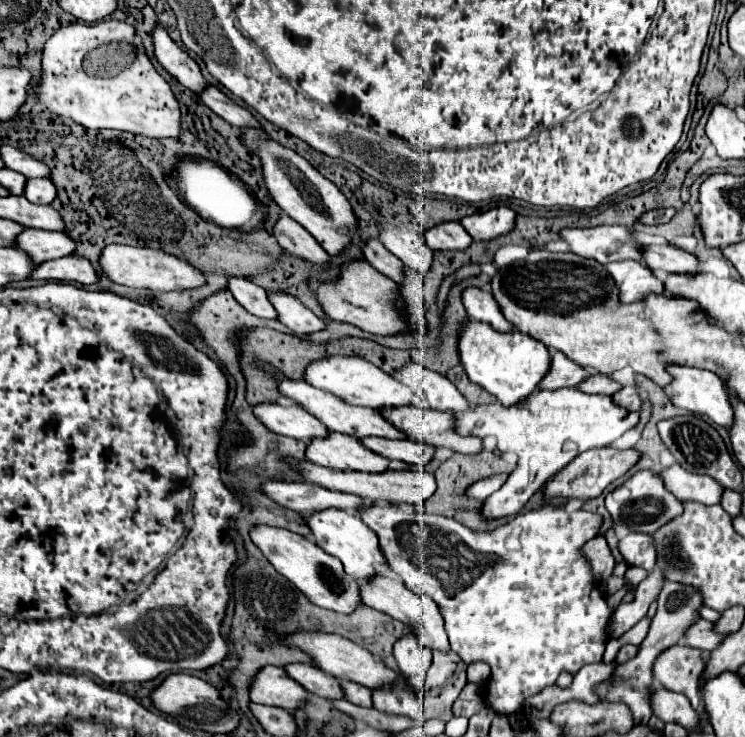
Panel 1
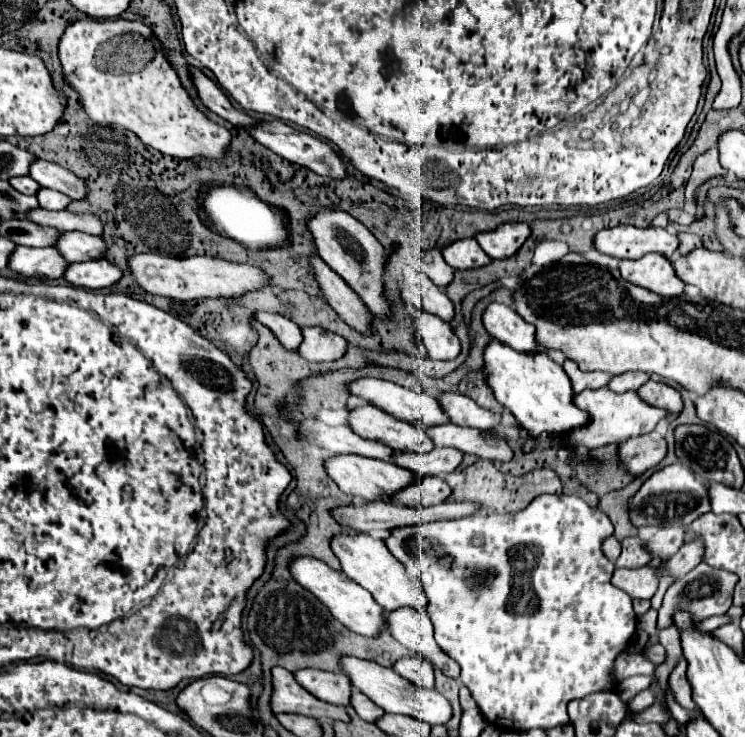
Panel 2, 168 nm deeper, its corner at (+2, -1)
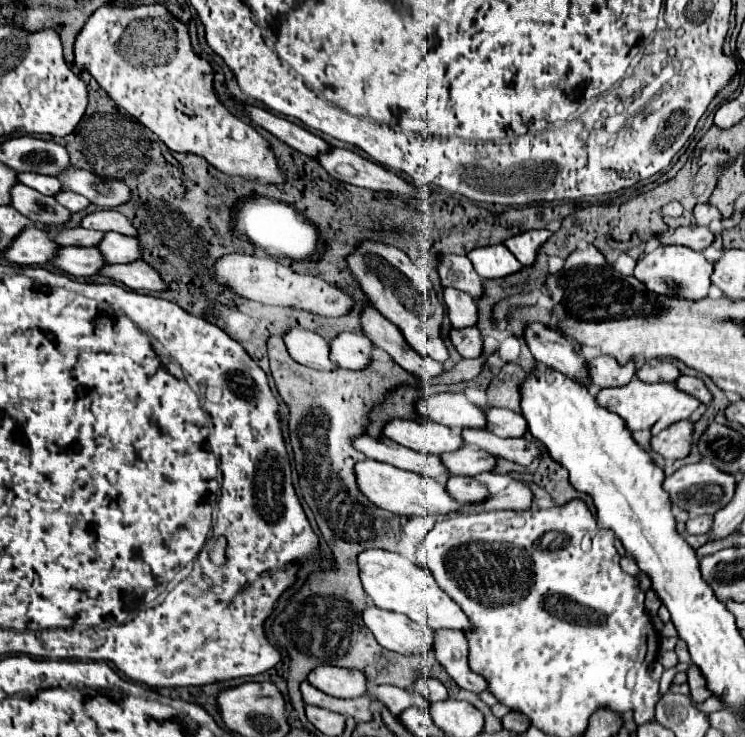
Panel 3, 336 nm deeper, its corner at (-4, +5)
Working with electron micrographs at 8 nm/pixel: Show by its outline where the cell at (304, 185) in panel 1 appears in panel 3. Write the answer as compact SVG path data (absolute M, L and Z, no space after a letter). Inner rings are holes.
M364 241L348 257L348 267L364 293L372 299L374 307L402 331L410 347L440 363L448 359L448 347L442 337L442 319L446 309L444 303L438 301L428 273L420 271L404 251L372 241Z

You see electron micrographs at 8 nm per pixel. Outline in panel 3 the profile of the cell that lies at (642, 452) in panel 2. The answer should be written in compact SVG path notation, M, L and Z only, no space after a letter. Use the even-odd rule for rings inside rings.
M690 419L678 421L664 429L660 435L652 437L652 449L666 459L684 459L692 449L694 423Z

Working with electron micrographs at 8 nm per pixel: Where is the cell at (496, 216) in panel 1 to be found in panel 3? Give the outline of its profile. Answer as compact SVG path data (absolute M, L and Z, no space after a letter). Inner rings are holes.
M526 231L522 235L516 235L512 239L508 239L504 245L514 253L514 257L526 265L526 267L532 267L536 263L536 255L538 255L538 249L552 237L552 231Z

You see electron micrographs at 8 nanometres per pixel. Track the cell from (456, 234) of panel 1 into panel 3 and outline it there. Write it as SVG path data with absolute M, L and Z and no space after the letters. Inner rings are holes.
M506 245L478 247L468 253L468 259L482 279L500 279L524 269L524 265L506 249Z

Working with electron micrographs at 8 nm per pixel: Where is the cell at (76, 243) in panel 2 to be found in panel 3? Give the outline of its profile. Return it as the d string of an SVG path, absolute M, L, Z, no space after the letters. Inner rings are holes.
M106 233L100 251L108 263L130 263L142 259L142 249L134 237L124 237L120 233Z

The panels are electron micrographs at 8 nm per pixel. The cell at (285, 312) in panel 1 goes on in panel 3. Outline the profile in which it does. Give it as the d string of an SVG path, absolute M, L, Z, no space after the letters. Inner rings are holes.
M340 333L330 341L330 357L342 369L366 369L372 361L372 343L364 333Z

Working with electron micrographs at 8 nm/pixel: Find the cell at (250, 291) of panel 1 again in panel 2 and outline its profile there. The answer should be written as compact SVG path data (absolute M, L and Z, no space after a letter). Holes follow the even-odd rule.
M256 311L256 319L264 323L270 331L274 331L286 349L298 349L298 345L302 343L300 327L292 319L286 319L284 315L276 315L270 311Z

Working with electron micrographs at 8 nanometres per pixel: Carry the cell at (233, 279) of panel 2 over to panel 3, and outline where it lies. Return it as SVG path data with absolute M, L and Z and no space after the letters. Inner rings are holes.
M226 255L216 263L216 281L230 287L238 295L264 303L264 305L278 305L278 307L292 307L302 309L320 317L344 317L352 311L354 299L338 289L336 285L326 283L314 275L300 275L290 267L280 265L274 259L266 257L252 257L252 255Z

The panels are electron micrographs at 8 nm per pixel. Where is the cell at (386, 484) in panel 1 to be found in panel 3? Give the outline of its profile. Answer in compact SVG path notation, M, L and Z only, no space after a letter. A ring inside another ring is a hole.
M450 477L448 491L452 497L458 499L460 505L482 503L488 499L488 489L484 483L476 481L474 477Z

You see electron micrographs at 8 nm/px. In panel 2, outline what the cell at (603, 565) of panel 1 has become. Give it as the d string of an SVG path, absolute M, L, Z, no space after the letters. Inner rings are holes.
M610 535L608 539L604 539L604 543L602 543L602 551L604 551L604 555L608 557L608 561L616 561L618 559L618 555L620 555L620 541L614 537L614 535Z

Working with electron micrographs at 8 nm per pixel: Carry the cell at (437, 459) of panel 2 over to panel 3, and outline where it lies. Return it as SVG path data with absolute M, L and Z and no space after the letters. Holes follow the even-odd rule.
M462 447L454 453L444 453L440 455L446 469L452 473L452 475L468 475L468 477L474 477L474 475L480 475L480 473L488 473L488 471L494 471L496 467L496 457L482 451L482 449L476 449L476 447Z

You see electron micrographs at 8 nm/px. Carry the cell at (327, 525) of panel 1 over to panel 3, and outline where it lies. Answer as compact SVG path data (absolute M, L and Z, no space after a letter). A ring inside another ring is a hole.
M368 549L358 555L358 567L366 593L380 609L402 613L416 623L424 621L430 629L454 629L462 633L474 629L462 609L458 609L458 605L442 589L438 589L432 573L420 565L410 563L406 557L400 557L392 551Z

